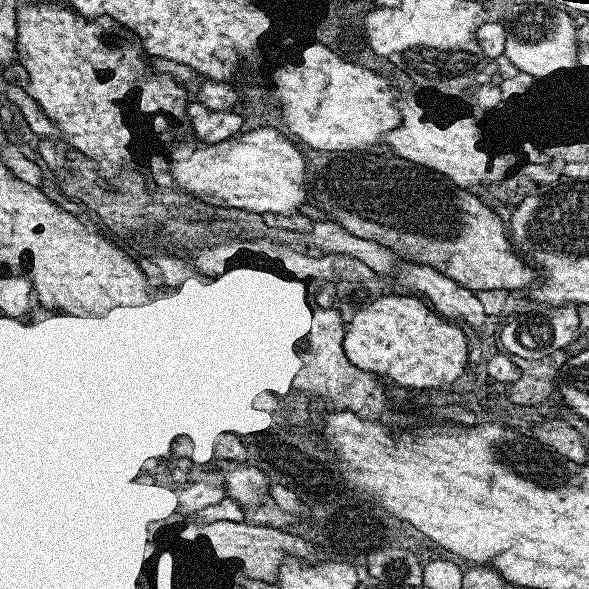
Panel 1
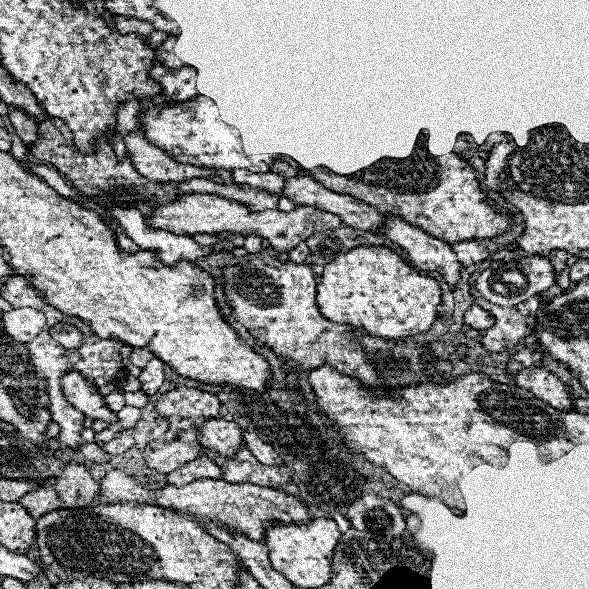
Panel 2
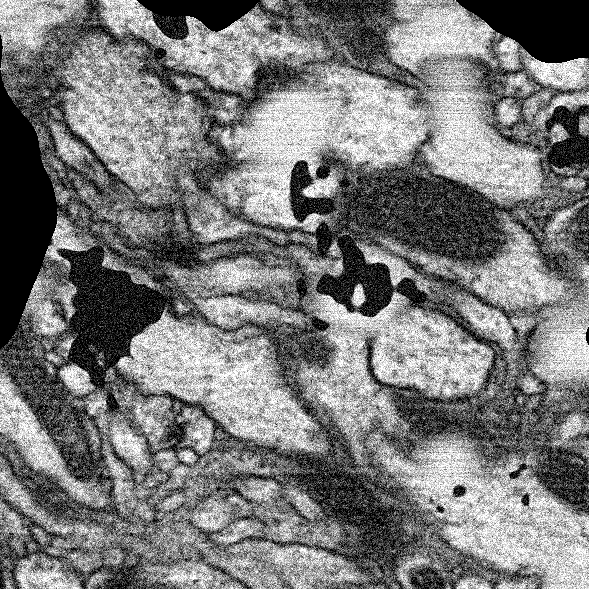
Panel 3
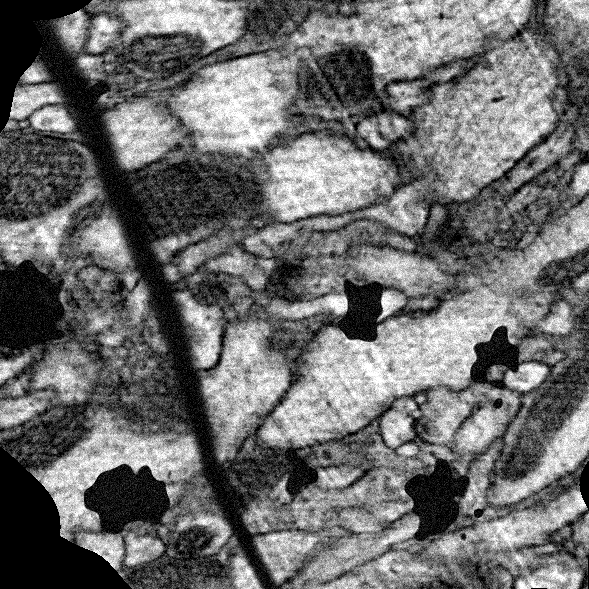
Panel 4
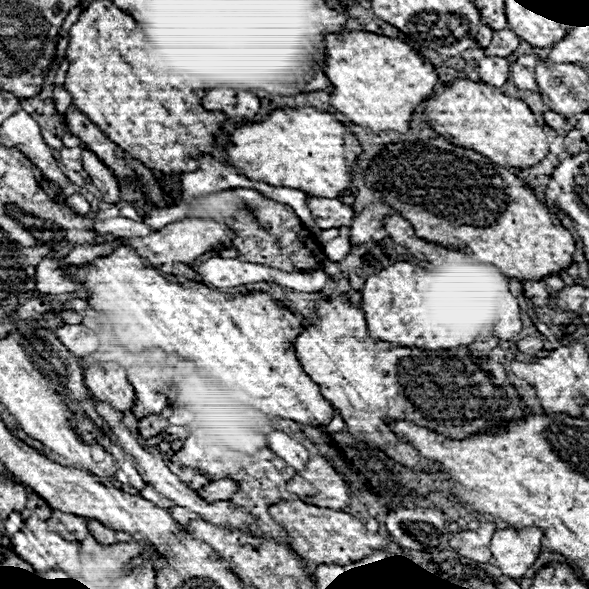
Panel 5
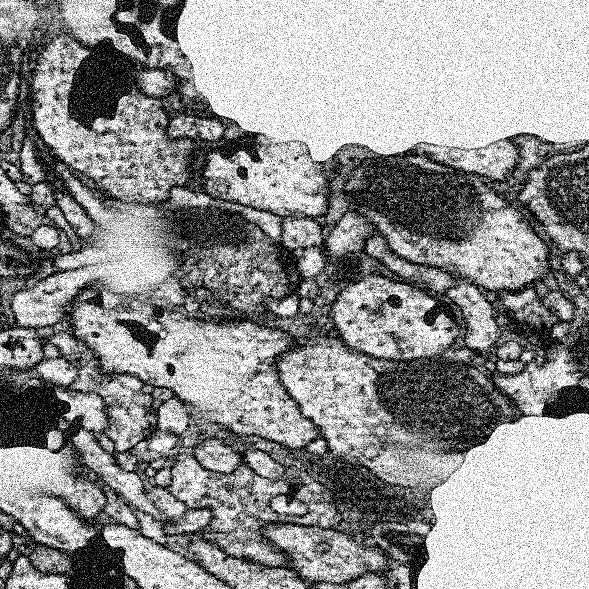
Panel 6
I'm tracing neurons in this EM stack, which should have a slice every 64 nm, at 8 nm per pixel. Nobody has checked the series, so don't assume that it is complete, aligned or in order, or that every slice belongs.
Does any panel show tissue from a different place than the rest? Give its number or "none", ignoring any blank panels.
none

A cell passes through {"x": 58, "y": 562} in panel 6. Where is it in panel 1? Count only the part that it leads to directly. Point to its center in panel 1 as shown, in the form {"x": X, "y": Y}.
{"x": 241, "y": 550}

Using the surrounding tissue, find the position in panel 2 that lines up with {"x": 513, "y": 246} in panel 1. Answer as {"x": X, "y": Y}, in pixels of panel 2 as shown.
{"x": 484, "y": 194}

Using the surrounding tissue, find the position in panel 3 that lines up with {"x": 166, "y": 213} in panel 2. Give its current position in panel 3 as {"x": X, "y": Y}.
{"x": 222, "y": 272}

